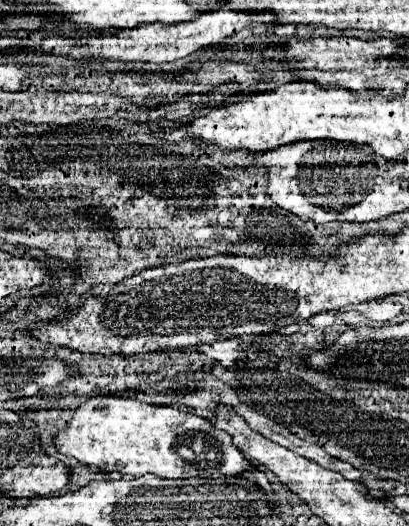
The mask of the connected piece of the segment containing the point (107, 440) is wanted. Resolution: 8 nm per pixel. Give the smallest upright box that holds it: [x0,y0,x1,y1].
[55,396,255,478]

